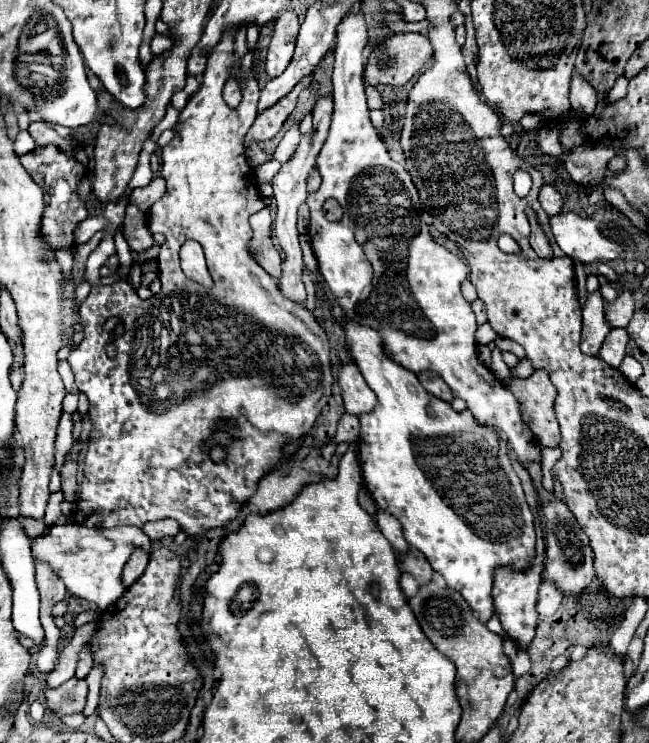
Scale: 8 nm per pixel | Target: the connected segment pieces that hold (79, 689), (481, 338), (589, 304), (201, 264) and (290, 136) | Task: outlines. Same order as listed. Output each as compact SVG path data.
M70 678L58 688L44 688L46 694L46 704L50 710L54 710L58 716L64 714L74 714L82 712L86 706L86 696L88 696L88 684L82 678Z
M488 322L478 326L478 330L476 330L476 342L478 344L490 344L494 338L496 338L496 332Z
M600 288L592 294L588 294L588 300L582 308L582 314L584 314L584 326L582 326L580 348L586 354L596 354L600 350L600 344L604 342L604 338L612 330L612 328L606 326L604 300L602 300L602 294L600 294Z
M188 240L186 244L182 244L180 262L182 262L184 274L186 274L190 280L194 280L194 282L198 282L198 284L202 284L202 286L206 286L206 288L212 288L212 276L210 276L210 272L208 272L208 268L206 268L204 252L202 252L202 248L200 248L198 242Z
M294 122L294 124L286 130L286 134L282 136L280 144L276 146L276 150L274 150L274 154L272 154L272 160L286 162L286 160L292 156L292 152L296 150L298 142L300 142L300 122Z

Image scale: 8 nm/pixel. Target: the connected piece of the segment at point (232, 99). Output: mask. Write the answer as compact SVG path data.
M228 78L226 86L224 86L224 100L226 100L226 104L232 106L232 108L236 108L240 104L240 98L242 98L242 92L240 92L236 80Z

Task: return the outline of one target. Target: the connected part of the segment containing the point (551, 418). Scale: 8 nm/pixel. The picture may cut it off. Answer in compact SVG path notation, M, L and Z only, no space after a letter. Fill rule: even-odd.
M536 370L528 378L514 378L512 376L508 380L508 384L510 384L510 390L514 392L514 396L518 398L522 418L530 426L530 430L534 432L536 440L546 448L556 448L560 444L560 430L558 430L558 422L556 422L556 416L554 416L554 410L552 410L554 398L556 398L556 388L552 386L548 374L542 372L542 370Z

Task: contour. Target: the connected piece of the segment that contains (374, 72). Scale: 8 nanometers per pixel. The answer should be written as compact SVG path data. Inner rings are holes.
M392 34L386 38L386 50L372 52L366 64L368 84L406 84L416 72L430 64L432 46L424 34ZM392 62L392 68L382 70L382 64Z

